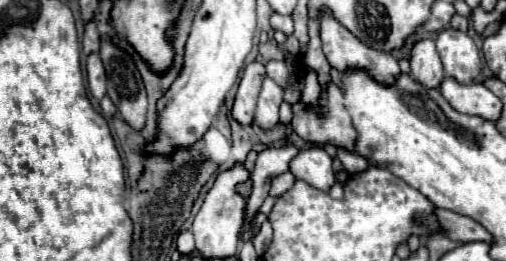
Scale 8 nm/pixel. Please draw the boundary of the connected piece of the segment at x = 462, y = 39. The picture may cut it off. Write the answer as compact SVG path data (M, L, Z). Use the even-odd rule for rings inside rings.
M443 29L437 37L437 51L443 69L459 83L471 83L481 71L479 49L465 31Z

